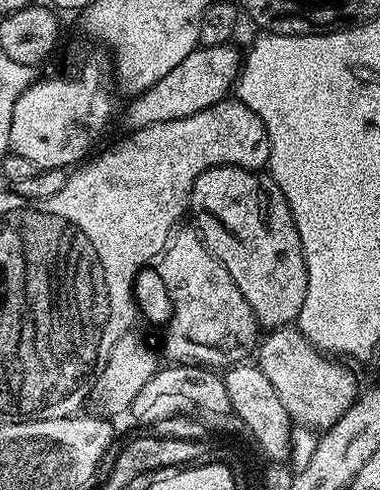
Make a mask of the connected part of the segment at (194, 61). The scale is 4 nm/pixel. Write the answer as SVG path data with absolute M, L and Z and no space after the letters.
M233 45L224 46L203 46L196 48L188 56L184 56L184 60L180 60L180 64L176 64L176 68L172 68L172 72L168 72L168 76L156 80L156 84L152 84L152 88L148 88L142 94L135 94L129 99L130 104L126 108L126 127L127 131L139 130L140 128L148 128L152 124L160 124L164 120L180 120L184 116L192 116L196 112L204 112L204 108L208 108L212 104L223 101L227 97L226 94L231 93L232 87L238 81L238 71L240 69L240 54L233 50Z

